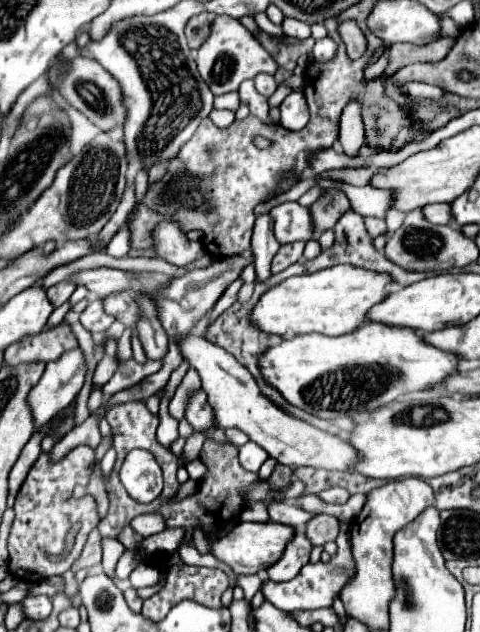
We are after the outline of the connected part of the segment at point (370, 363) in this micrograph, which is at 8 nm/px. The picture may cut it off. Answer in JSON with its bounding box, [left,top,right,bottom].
[258,323,458,419]

